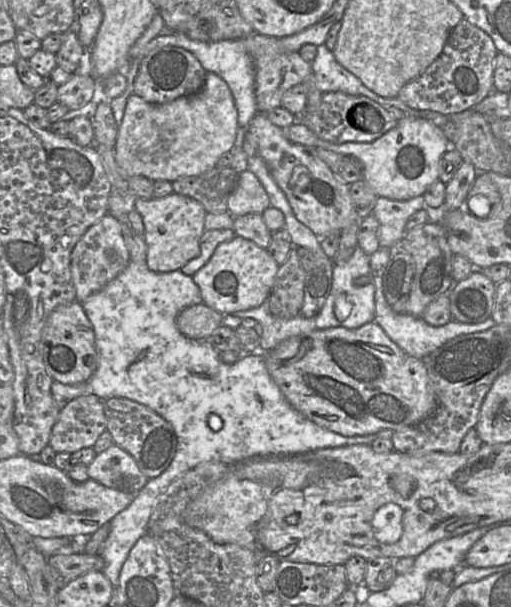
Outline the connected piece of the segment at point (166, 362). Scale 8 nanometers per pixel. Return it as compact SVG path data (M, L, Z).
M131 260L116 278L81 303L95 333L98 354L96 370L86 381L78 384L68 385L56 380L51 384L51 392L59 410L81 395L97 395L103 401L112 397L125 397L157 412L173 426L177 436L176 453L170 465L159 476L150 478L131 504L110 521L100 556L105 564L102 572L114 588L119 588L120 572L131 549L140 537L147 534L150 516L160 497L176 478L198 464L221 461L234 465L254 457L288 456L347 445L371 446L377 438L376 434L344 437L317 425L295 410L270 376L264 353L249 354L227 364L218 355L218 351L223 350L216 350L207 342L183 335L176 325L178 314L202 302L200 289L192 276L181 270L155 272L148 268L147 263Z

